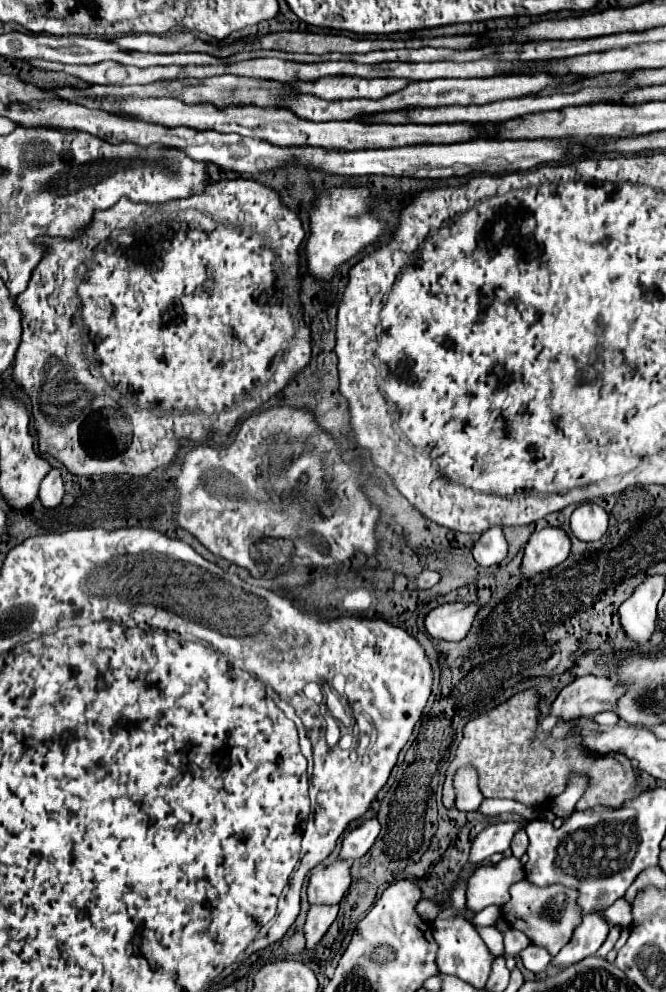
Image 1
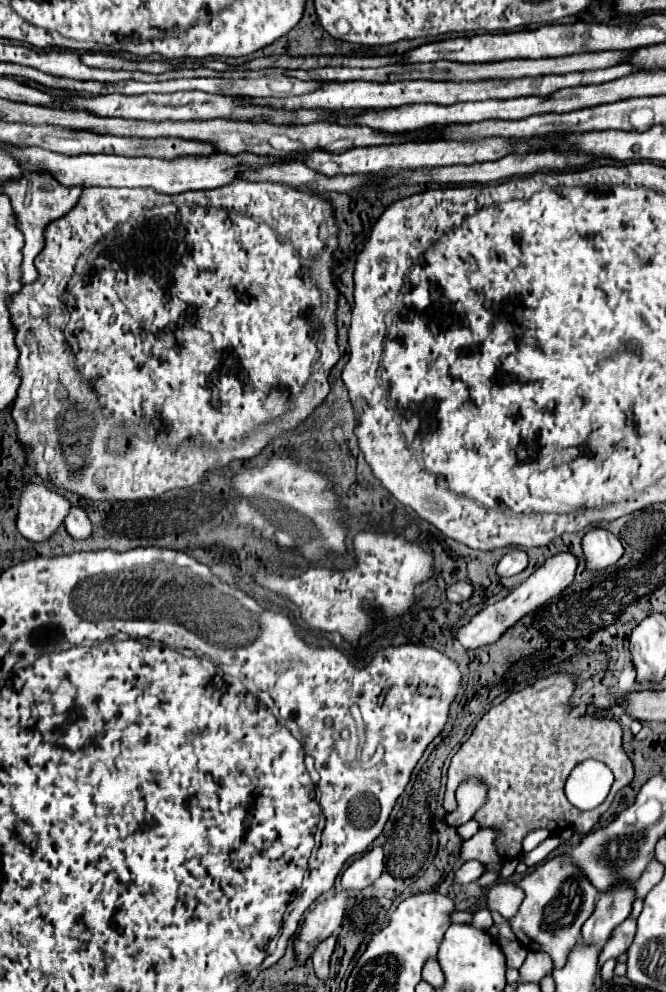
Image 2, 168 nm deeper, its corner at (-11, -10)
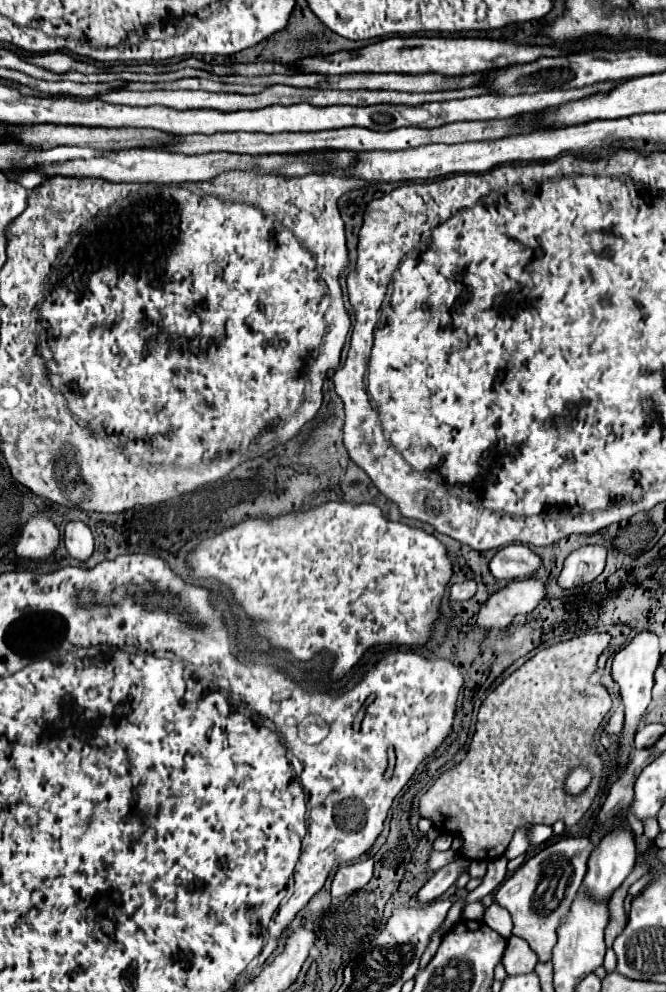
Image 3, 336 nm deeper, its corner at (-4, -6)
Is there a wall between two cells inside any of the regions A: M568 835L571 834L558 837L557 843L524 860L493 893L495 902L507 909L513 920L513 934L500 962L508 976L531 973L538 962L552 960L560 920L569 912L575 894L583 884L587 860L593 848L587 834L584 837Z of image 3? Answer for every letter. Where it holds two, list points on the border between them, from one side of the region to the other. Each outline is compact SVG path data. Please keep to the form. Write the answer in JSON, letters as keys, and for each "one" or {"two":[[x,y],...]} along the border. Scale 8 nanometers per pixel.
{"A":{"two":[[512,935],[520,936],[529,945],[538,961]]}}

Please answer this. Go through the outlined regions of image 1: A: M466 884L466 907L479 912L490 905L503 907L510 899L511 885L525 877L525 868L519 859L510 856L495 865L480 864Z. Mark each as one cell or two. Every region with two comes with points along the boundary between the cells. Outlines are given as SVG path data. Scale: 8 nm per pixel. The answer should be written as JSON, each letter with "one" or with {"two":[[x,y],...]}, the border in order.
{"A":"one"}

